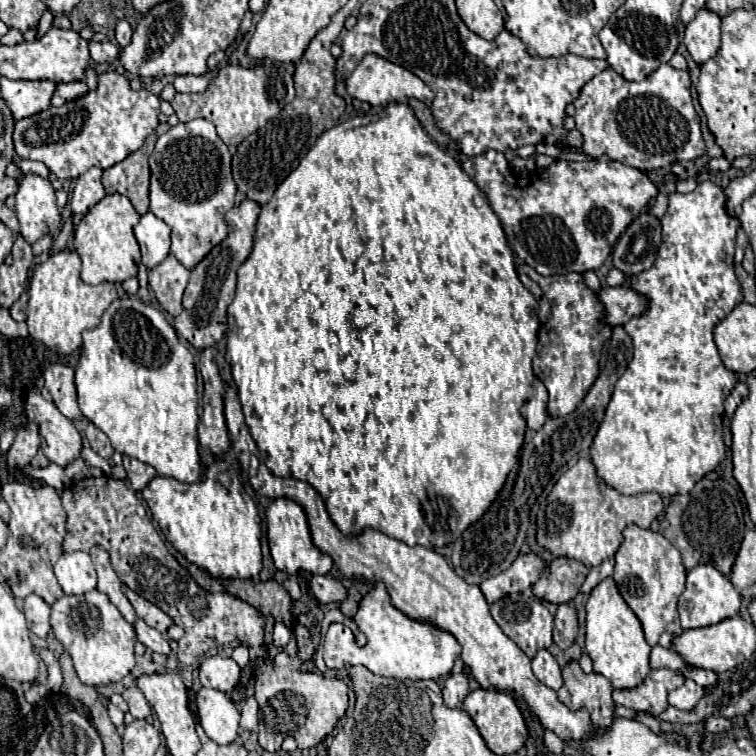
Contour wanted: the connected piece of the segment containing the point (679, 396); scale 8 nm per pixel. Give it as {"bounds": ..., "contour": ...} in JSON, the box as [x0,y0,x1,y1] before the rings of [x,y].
{"bounds":[591,180,743,496],"contour":[[[711,180],[707,182],[699,182],[697,188],[689,194],[671,194],[669,196],[669,208],[665,212],[665,216],[661,218],[661,230],[663,230],[663,244],[657,252],[657,258],[653,262],[653,266],[645,272],[639,272],[635,276],[631,276],[631,290],[639,292],[645,296],[647,300],[647,310],[635,318],[631,318],[625,324],[625,332],[631,336],[633,340],[633,360],[629,362],[627,370],[623,372],[623,376],[617,380],[611,402],[605,410],[605,418],[597,430],[597,436],[593,440],[591,446],[591,460],[597,466],[597,474],[605,480],[605,484],[609,484],[611,488],[615,488],[617,492],[625,494],[625,496],[635,496],[641,492],[659,492],[661,496],[675,496],[675,494],[687,494],[693,490],[693,486],[703,480],[703,476],[711,470],[717,468],[717,464],[725,458],[725,444],[723,444],[723,402],[729,396],[729,392],[735,388],[737,384],[737,374],[727,370],[719,358],[717,346],[713,342],[713,330],[715,326],[727,318],[733,308],[737,304],[743,302],[743,290],[741,284],[735,276],[733,270],[733,248],[735,248],[735,232],[739,228],[739,222],[735,218],[731,218],[725,212],[725,194],[723,188],[719,188],[717,184],[713,184]]]}

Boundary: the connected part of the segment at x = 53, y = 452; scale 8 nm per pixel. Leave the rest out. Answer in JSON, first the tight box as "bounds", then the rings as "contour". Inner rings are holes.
{"bounds":[25,390,81,466],"contour":[[[31,390],[27,396],[25,412],[29,422],[37,424],[41,448],[53,464],[67,466],[79,456],[81,436],[73,422],[67,420],[53,402],[45,400],[39,392]]]}

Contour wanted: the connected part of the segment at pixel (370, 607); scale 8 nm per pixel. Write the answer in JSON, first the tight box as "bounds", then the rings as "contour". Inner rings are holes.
{"bounds":[353,582,461,680],"contour":[[[375,582],[371,590],[361,598],[359,610],[353,620],[367,636],[363,666],[375,676],[397,680],[437,680],[451,672],[455,658],[461,654],[461,644],[451,632],[439,630],[431,622],[413,620],[405,612],[397,610],[387,594],[387,588],[381,582]]]}

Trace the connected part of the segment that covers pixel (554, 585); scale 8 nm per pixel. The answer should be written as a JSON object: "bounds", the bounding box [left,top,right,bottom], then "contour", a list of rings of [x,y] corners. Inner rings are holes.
{"bounds":[533,558,589,604],"contour":[[[555,558],[547,566],[547,576],[541,576],[533,586],[533,594],[539,600],[551,604],[565,604],[573,600],[583,584],[583,572],[587,576],[589,568],[573,558]]]}

